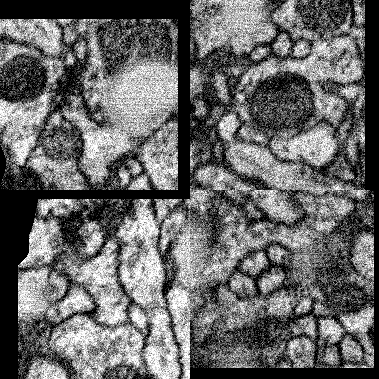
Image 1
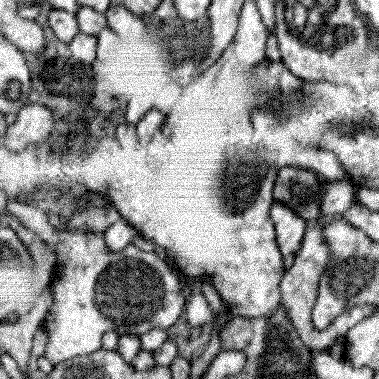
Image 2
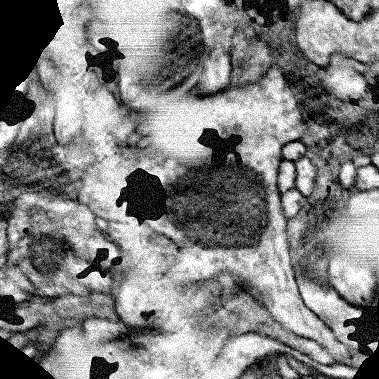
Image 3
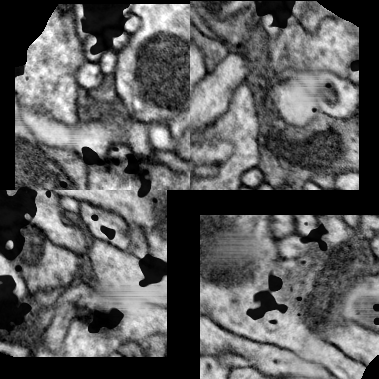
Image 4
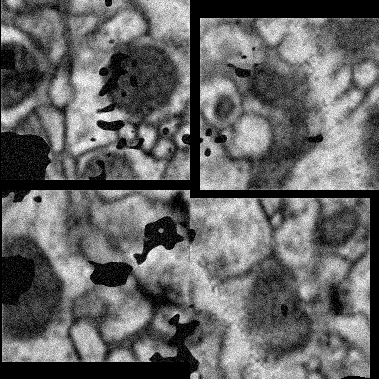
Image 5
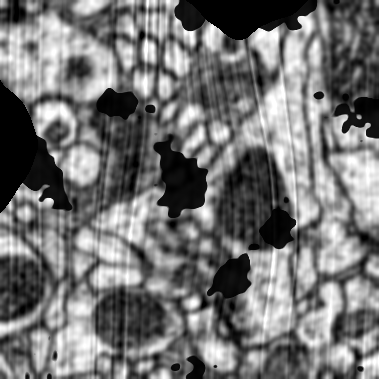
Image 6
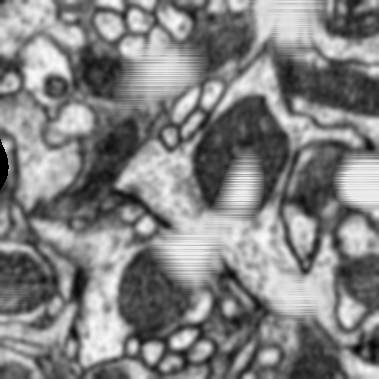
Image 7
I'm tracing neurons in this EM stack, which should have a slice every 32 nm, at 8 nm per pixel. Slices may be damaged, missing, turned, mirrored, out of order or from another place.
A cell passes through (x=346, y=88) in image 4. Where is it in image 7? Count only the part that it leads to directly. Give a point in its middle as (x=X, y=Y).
(x=46, y=74)

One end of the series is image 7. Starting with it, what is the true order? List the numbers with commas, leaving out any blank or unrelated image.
7, 2, 3, 5, 6, 4, 1

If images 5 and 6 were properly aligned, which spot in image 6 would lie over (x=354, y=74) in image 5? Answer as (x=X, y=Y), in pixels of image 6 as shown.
(x=208, y=129)

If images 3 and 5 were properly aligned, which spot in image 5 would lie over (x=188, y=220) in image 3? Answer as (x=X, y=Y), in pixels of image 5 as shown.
(x=47, y=308)

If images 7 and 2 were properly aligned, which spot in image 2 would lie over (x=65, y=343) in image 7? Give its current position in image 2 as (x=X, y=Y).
(x=31, y=339)

